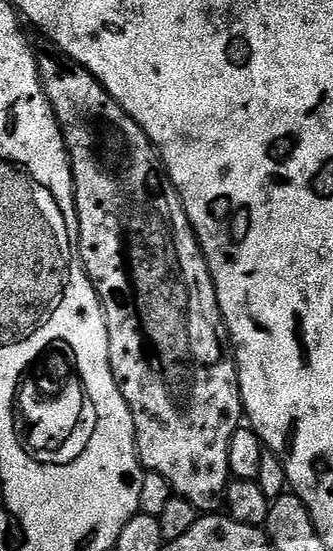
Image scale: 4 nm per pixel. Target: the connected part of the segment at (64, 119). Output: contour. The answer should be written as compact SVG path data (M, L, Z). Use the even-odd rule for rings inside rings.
M44 41L43 46L34 47L35 63L39 69L39 79L43 85L45 96L55 113L59 131L63 134L63 142L67 146L67 156L71 160L71 175L75 181L75 207L79 221L79 255L83 261L85 272L95 286L99 303L103 305L103 315L107 321L109 332L109 360L111 371L117 380L117 388L121 396L125 396L125 404L129 404L129 412L133 416L135 425L135 451L139 453L139 461L144 471L159 473L171 486L178 497L189 500L195 509L200 512L215 512L224 505L227 484L232 481L229 468L229 440L233 440L233 432L241 428L245 418L243 397L239 391L239 369L235 367L232 347L229 345L227 325L223 322L223 313L217 300L215 285L207 267L199 241L195 239L193 228L187 219L187 213L175 185L167 177L163 168L163 160L159 151L145 136L145 132L121 108L121 104L114 102L107 94L107 89L92 76L87 67L73 60L68 54Z

